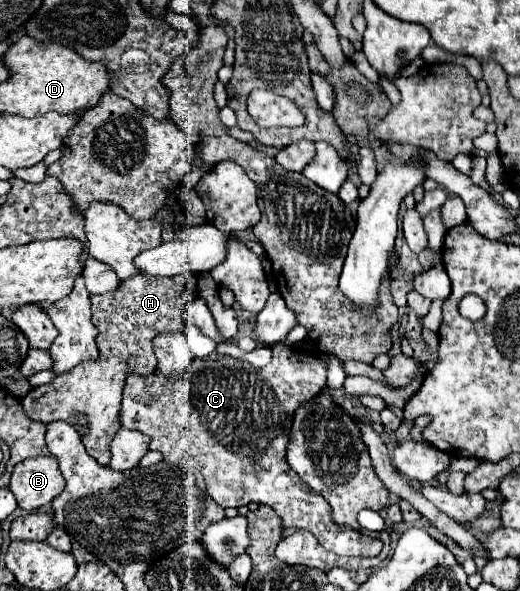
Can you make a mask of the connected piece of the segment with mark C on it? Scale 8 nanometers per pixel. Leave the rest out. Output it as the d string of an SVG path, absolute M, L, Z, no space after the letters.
M282 343L272 347L272 361L258 369L246 363L236 363L232 357L222 357L218 353L206 359L196 359L186 371L182 383L166 383L158 373L150 377L132 375L126 379L126 391L122 395L120 423L122 427L136 429L150 437L150 449L160 451L164 461L184 469L198 469L206 479L208 495L220 507L240 507L248 503L268 505L276 511L282 527L308 529L326 550L345 557L374 557L382 549L382 543L370 535L356 529L338 527L330 519L330 505L318 493L314 493L298 477L296 471L286 463L286 447L290 439L290 425L296 407L314 399L326 387L326 361L316 351L282 347Z

